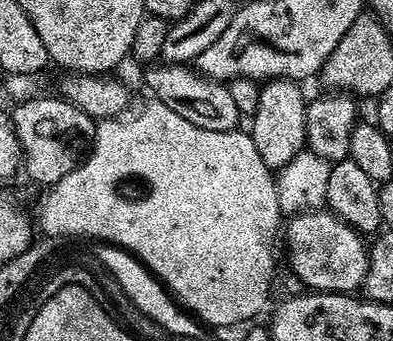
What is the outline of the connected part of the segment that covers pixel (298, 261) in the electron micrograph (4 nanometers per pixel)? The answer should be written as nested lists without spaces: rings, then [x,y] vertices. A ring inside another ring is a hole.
[[[311,211],[291,216],[285,222],[284,237],[285,233],[286,261],[307,290],[348,294],[361,290],[370,258],[367,242],[362,242],[365,241],[363,234],[357,233],[351,225],[332,212]]]

